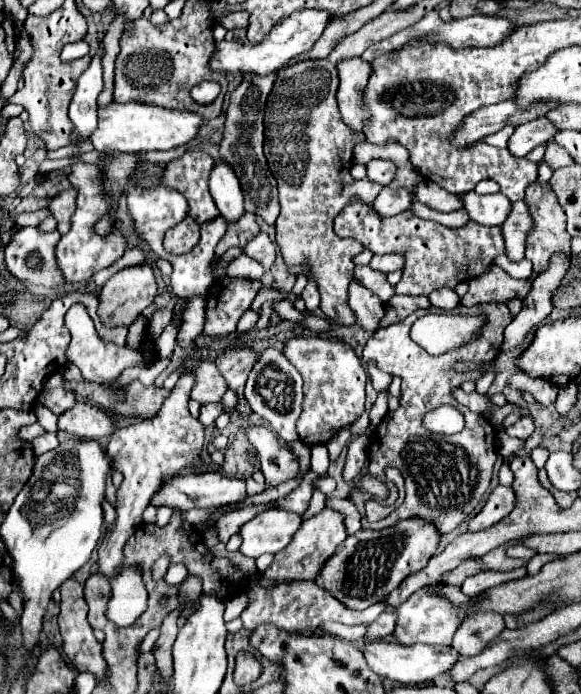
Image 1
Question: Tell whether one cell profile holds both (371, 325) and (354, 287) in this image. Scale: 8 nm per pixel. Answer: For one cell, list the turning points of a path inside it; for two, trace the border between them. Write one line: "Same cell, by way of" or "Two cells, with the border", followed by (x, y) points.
Same cell, by way of (366, 314)

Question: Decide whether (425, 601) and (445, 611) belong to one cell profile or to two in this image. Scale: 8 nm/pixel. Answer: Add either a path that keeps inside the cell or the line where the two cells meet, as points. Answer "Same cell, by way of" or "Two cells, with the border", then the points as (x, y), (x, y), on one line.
Same cell, by way of (445, 609)

